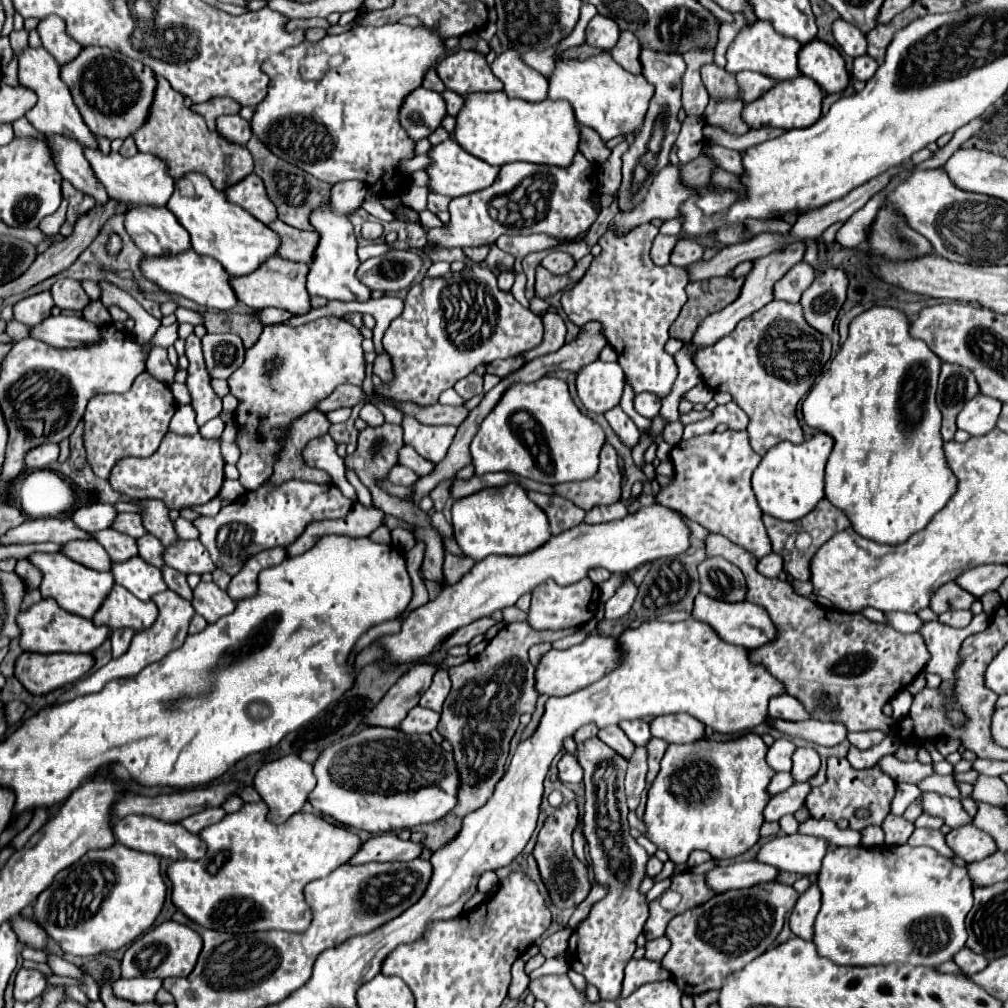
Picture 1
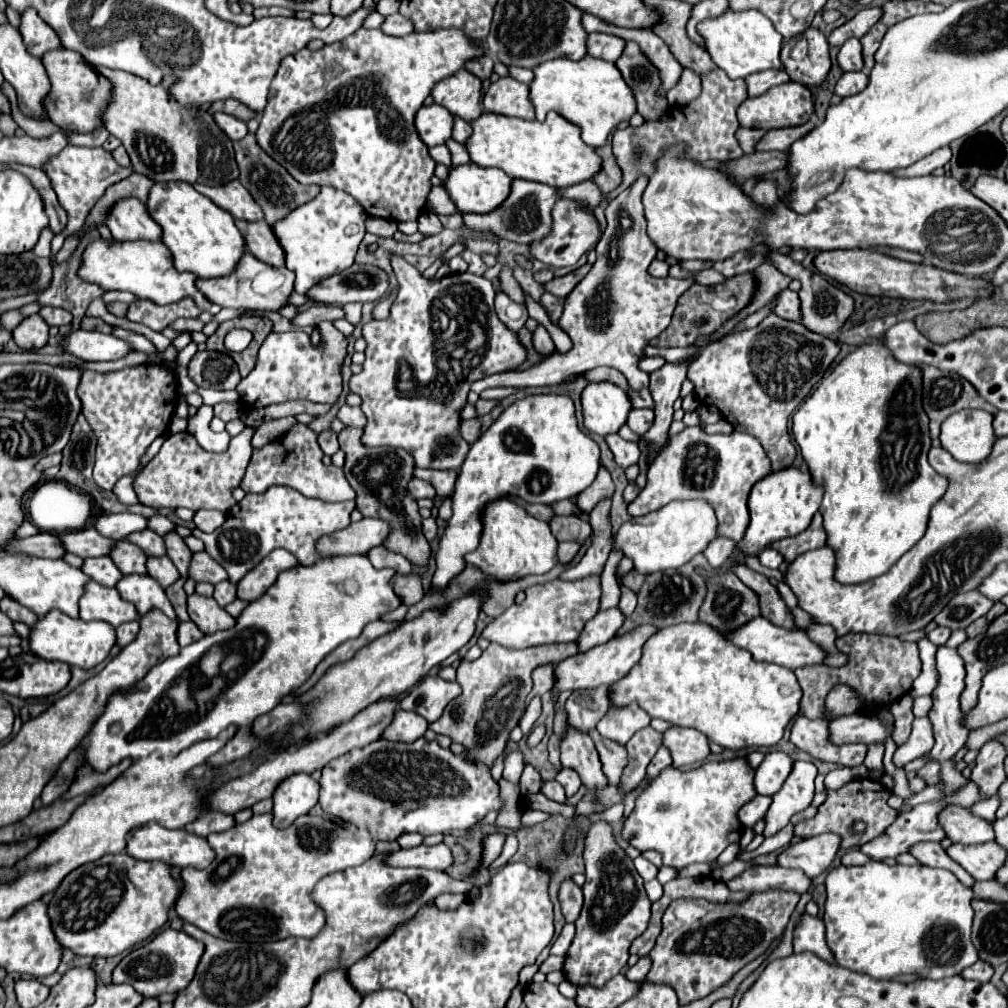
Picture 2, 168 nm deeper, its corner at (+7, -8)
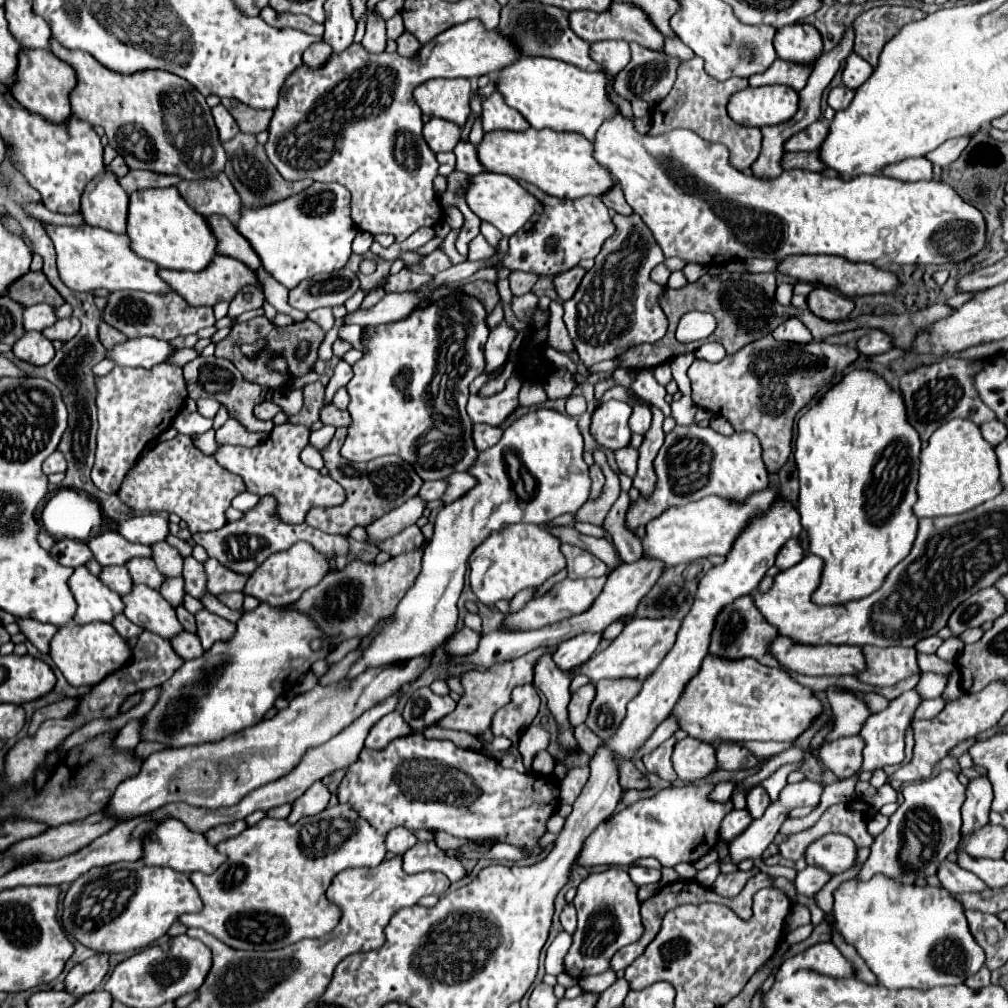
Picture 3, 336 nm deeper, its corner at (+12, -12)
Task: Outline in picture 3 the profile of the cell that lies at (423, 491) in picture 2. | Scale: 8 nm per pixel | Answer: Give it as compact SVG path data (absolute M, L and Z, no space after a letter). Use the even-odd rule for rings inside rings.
M443 479L441 481L425 481L425 485L421 487L419 495L425 501L435 501L435 499L443 497L445 489L447 489L447 481L443 481Z

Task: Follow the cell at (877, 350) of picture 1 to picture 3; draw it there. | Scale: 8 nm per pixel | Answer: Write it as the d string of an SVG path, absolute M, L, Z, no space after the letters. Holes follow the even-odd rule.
M855 369L853 373L849 373L839 385L829 389L825 393L825 397L799 419L797 437L795 437L795 461L797 461L797 469L799 469L797 511L801 515L803 531L809 537L809 551L825 561L821 583L813 593L813 603L817 603L817 605L845 605L849 601L863 599L863 597L871 595L873 591L877 591L883 585L889 571L909 555L915 535L917 535L917 523L919 523L919 519L913 517L913 503L917 501L915 485L917 485L917 477L919 477L919 453L921 453L921 441L919 441L917 431L905 419L905 405L903 405L901 393L893 391L879 375L875 375L871 371Z

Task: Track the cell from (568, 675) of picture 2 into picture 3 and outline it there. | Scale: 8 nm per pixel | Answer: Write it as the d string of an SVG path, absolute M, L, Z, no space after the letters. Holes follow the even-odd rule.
M635 617L633 621L629 621L629 625L623 627L619 637L605 651L601 651L599 655L589 659L581 667L573 669L573 673L587 675L593 683L597 683L599 679L615 679L615 677L633 677L633 679L645 681L657 669L657 665L663 661L665 653L673 647L679 627L681 627L681 621L677 621L673 617L667 617L667 619Z

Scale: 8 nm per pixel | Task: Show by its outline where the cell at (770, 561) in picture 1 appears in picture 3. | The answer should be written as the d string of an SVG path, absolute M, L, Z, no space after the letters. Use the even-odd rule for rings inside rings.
M795 537L795 539L791 539L789 543L785 543L785 545L783 545L783 549L781 549L781 551L779 551L779 555L777 555L775 565L777 565L781 571L785 571L785 569L789 569L789 567L797 565L803 557L805 557L805 549L801 547L799 539Z

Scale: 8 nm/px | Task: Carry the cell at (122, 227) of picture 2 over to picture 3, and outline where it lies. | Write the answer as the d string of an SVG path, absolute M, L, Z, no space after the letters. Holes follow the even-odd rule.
M111 169L97 175L85 187L81 195L81 215L85 223L109 229L113 233L125 233L127 227L129 195L121 189L119 179Z

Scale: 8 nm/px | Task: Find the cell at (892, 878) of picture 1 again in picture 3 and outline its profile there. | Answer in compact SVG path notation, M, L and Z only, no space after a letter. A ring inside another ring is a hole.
M875 875L869 881L849 879L841 883L835 891L835 925L837 931L851 943L867 967L875 973L879 985L897 991L897 989L933 989L961 985L965 979L981 969L985 963L983 949L977 945L969 933L965 911L957 899L943 887L919 887L919 885L899 885L897 881L887 879L885 875Z

